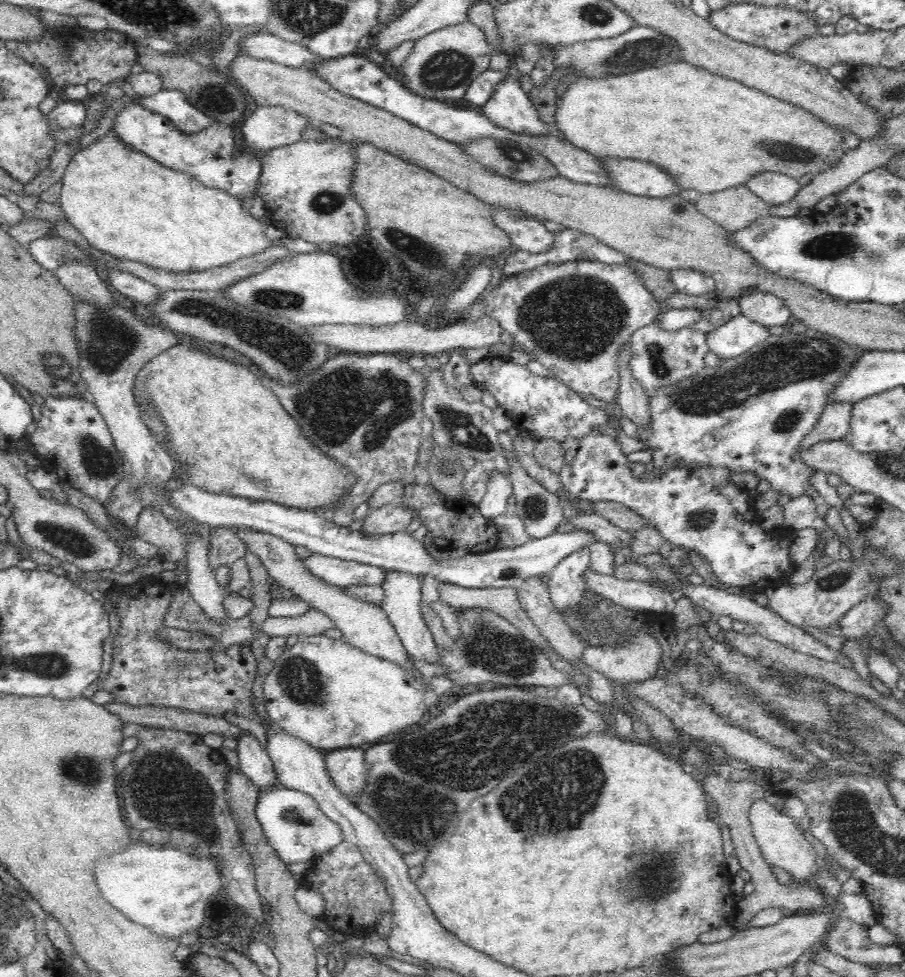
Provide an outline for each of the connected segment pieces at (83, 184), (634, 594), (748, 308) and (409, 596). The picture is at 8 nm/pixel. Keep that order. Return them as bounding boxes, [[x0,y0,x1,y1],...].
[[61,134,277,274],[586,568,677,617],[738,292,792,326],[382,570,442,664]]

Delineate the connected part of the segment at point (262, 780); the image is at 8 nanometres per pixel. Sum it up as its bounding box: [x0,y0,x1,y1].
[238,733,280,794]

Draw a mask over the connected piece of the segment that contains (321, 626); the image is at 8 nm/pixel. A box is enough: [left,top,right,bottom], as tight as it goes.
[260,609,335,639]

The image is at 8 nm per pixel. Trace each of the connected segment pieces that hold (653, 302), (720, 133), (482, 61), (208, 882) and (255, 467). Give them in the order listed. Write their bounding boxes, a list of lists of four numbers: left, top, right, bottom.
[[483,260,661,404],[556,61,847,194],[402,22,491,102],[95,842,225,937],[134,344,356,514]]

